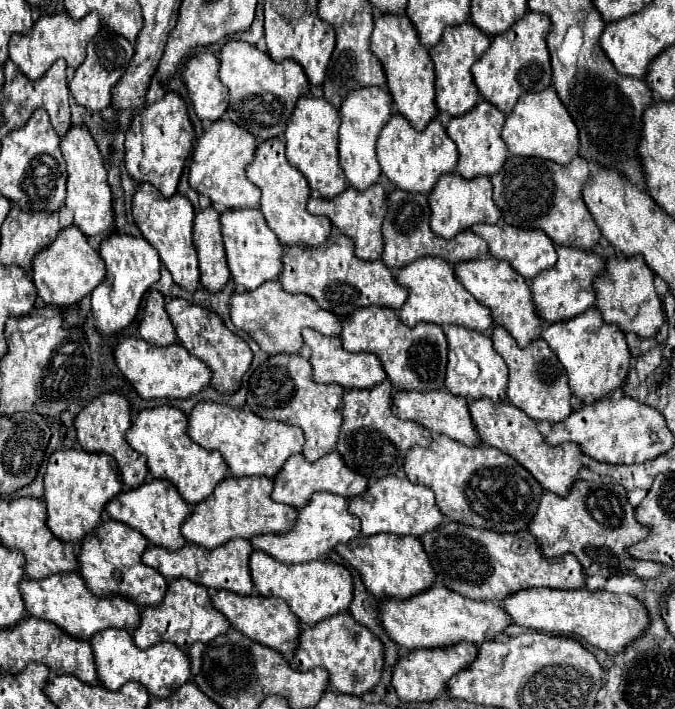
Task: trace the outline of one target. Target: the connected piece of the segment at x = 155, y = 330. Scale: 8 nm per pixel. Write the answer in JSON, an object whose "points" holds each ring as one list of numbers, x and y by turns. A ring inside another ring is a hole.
{"points":[[151,291,145,299,143,319,139,323,141,339,157,347,169,347,177,343,177,333,165,311,165,295,161,291]]}

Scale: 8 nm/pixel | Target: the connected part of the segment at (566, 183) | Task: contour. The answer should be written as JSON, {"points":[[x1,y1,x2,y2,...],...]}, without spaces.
{"points":[[511,155,503,169,491,177,495,187,495,203,503,211,509,225,523,229,543,229,557,245,593,249,599,243,601,229,593,221,591,211,583,201,583,187,591,179,589,163,575,157,569,165,559,165,541,157]]}

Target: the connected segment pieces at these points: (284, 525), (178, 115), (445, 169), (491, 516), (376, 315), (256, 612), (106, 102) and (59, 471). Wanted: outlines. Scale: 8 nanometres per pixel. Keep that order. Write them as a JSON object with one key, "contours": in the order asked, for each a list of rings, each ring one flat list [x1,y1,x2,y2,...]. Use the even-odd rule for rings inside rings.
{"contours":[[[227,477,221,481,207,501,201,501,193,507,191,519,183,523,183,537,189,543,203,545,205,549,215,549,235,537,253,539,257,535,267,533,287,533,297,521,297,509,285,503,277,503,271,499,273,479,269,477]],[[169,91,159,101,141,109,125,135,125,167,129,175,137,181,147,181,155,185,165,197,175,195,181,173,185,169,187,159,193,153,195,129,189,119,187,103,179,93]],[[395,113,389,123,383,127,379,141,377,141,377,159,381,163,383,175,387,179,403,189,403,191,417,191,429,195,433,185,439,181,441,175,451,173,457,169,457,145,447,135,441,121,433,121,431,127,425,131,415,131,409,121,405,121,399,113]],[[435,435,429,447,411,449,405,473,411,483,433,489,439,511,451,521,499,533,525,531,545,493,539,481,507,453,489,445,467,447,445,435]],[[367,307,357,309,349,319,343,321,341,339,351,353,369,351,379,355,383,369,397,391,445,389,447,337,439,325,419,323,415,327,407,327,401,323,395,309]],[[213,591,211,601,221,613,225,613,225,617,235,629,245,633,253,641,259,641,261,645,279,649,279,653,283,653,287,659,293,659,295,651,299,649,301,625,299,625,299,617,289,609,289,605,283,599,263,597,259,593,245,597,245,595,237,595,231,591]],[[101,29,87,45,87,57,83,61,83,65,77,67,73,79,69,81,69,91,73,95,73,99,87,107,89,111,97,113,97,111,103,111,105,107,111,105,111,97,113,97,113,87,117,85,117,81,123,77,123,73,127,71,131,59,135,55,135,49,133,45,117,35,117,33,111,33,109,29]],[[83,449,55,451,45,473,45,505,51,533,65,543,79,545,87,533,95,533,103,521,107,503,119,493,123,493,119,465,107,453,89,453]]]}

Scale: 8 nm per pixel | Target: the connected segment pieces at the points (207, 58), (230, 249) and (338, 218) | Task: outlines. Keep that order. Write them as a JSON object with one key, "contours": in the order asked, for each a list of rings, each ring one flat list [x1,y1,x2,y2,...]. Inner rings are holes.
{"contours":[[[211,51,193,55,181,75,189,89,193,109,201,121,217,121,227,113,229,89,219,79,217,55]],[[233,209,221,213,221,231,223,231,223,243,227,253,227,263,233,281,251,291,257,289,261,283,279,279,279,273,283,271,283,253,285,247,279,243,275,233,267,227,267,221,263,219,263,213,259,209]],[[377,183,367,191,357,191,353,187,347,187,343,193,339,193,339,197,333,197,333,199,311,197,307,203,307,211,311,215,329,217,337,229,341,229,347,237,355,241,355,253,359,259,375,261,375,259,381,259,381,253,383,253,383,233,381,233,381,223,385,217,383,203,385,203,385,193,379,195,379,183],[379,199,381,199,381,205,379,205]]]}

